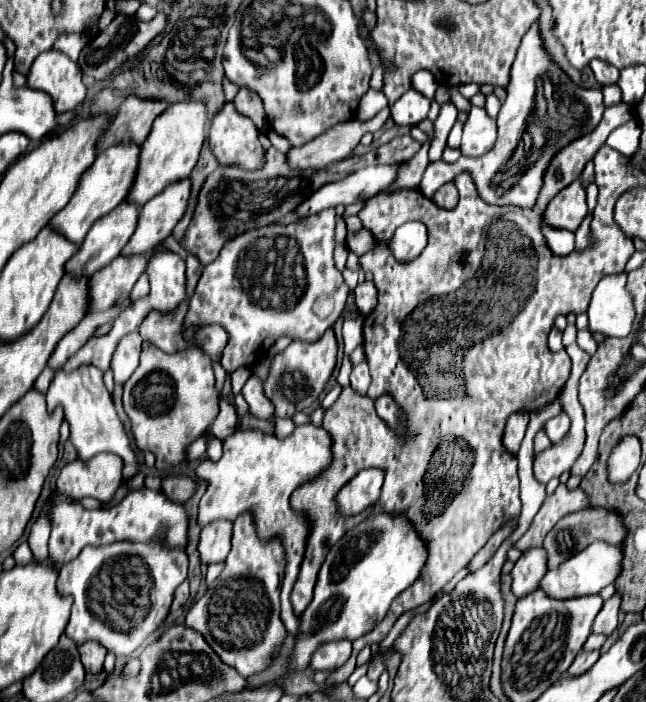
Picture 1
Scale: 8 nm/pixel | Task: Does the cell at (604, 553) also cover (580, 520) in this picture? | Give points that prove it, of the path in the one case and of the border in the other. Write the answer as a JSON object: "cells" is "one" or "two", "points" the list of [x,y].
{"cells":"two","points":[[548,570],[557,569],[557,567],[561,566],[561,563],[564,563],[567,559],[570,559],[595,541],[606,541],[611,545],[621,544]]}

